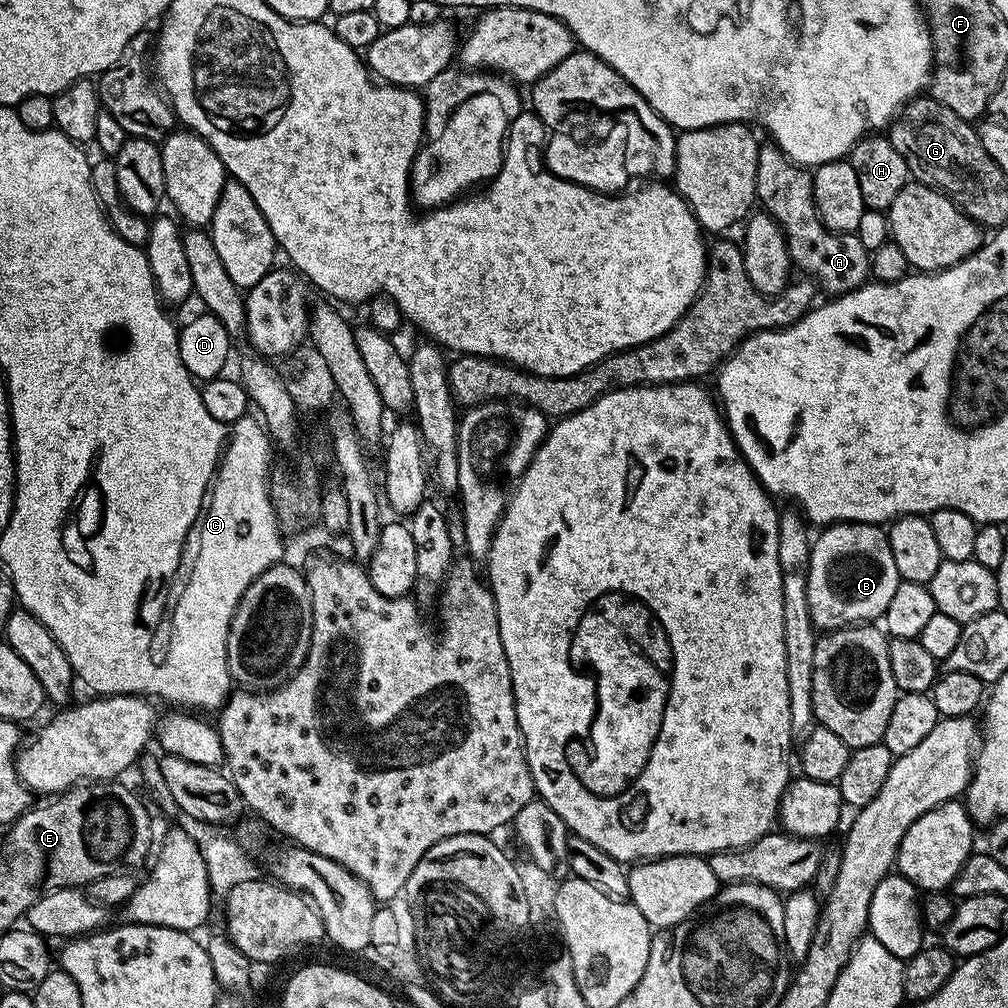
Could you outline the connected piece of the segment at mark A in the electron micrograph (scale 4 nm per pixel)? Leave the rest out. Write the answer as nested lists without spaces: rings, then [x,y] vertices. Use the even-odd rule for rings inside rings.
[[[771,142],[760,145],[756,198],[759,207],[773,216],[784,231],[788,253],[793,265],[800,268],[805,277],[813,280],[817,289],[835,298],[861,288],[870,280],[870,248],[856,234],[832,232],[822,222],[814,202],[812,172],[795,164],[781,148]]]

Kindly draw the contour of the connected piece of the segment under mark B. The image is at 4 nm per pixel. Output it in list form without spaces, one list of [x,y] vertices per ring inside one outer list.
[[[837,522],[827,525],[821,532],[824,533],[812,541],[806,582],[806,602],[810,602],[812,625],[821,633],[826,633],[851,628],[853,624],[879,621],[901,581],[898,566],[894,566],[894,554],[890,554],[887,531],[879,524]]]

